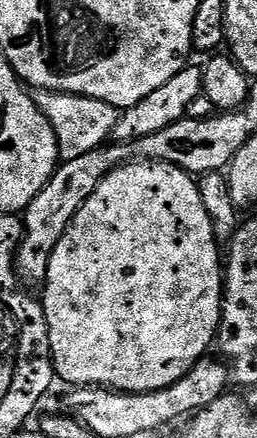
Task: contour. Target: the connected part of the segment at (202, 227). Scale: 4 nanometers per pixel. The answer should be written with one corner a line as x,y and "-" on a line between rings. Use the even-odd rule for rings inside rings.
133,163
121,165
86,199
86,203
74,215
70,227
64,231
58,247
54,247
54,255
48,261
48,280
42,286
42,304
48,334
50,335
50,351
52,365
56,369
56,377
64,380
68,387
103,387
114,389
118,393
153,393
159,389
170,387
194,363
213,348
220,327
220,311
222,308
222,253
218,250
216,232
212,229
210,215
206,215
206,207
202,203
200,186
193,174
184,172
177,165
163,163

